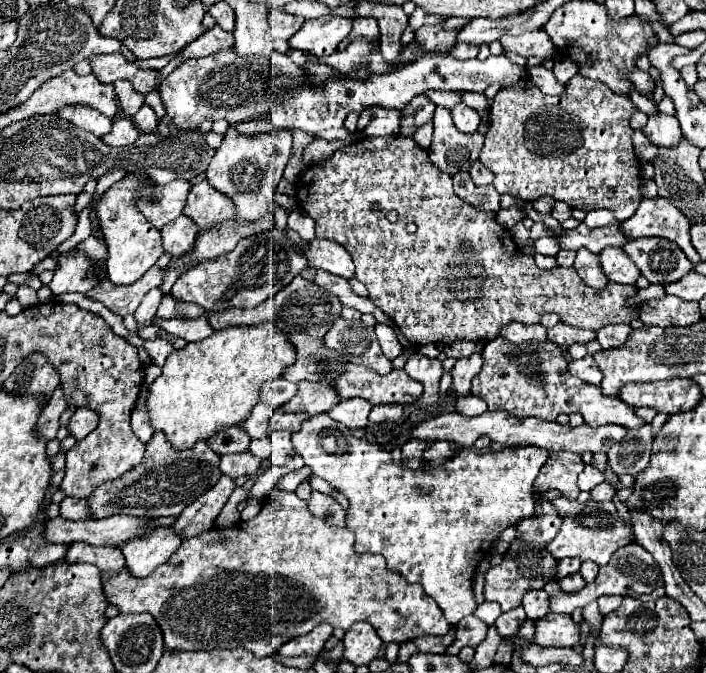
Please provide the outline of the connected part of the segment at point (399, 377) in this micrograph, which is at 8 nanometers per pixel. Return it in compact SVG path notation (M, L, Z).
M345 363L343 373L333 381L339 399L361 397L373 405L381 403L413 403L423 393L423 383L411 379L405 369L393 369L387 375L377 375L361 365Z

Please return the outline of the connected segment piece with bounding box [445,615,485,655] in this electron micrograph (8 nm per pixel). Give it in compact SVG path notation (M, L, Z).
M469 615L455 625L455 641L447 647L445 653L457 655L463 647L467 645L477 647L483 639L485 639L485 623L475 615Z

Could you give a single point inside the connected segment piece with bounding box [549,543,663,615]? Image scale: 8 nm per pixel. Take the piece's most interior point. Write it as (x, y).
(631, 569)

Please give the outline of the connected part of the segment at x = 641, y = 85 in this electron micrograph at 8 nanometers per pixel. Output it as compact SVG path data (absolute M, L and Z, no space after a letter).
M639 69L631 75L631 81L633 81L633 85L637 87L637 91L641 95L647 95L647 93L651 93L655 89L655 81L651 79L651 75L649 73L643 73Z

